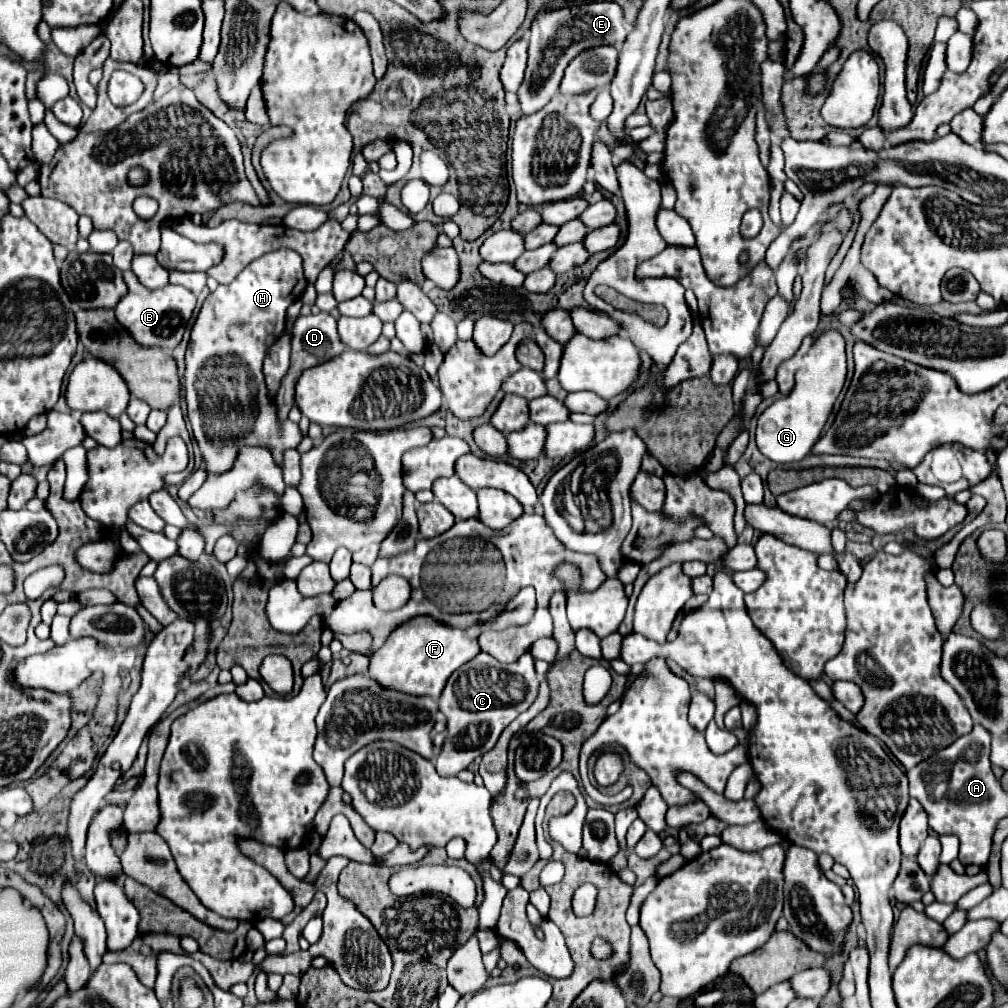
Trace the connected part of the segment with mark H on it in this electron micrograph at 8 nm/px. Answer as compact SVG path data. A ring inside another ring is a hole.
M277 249L249 263L233 283L219 285L217 291L213 291L205 299L197 315L197 321L191 329L191 341L185 353L185 363L187 363L185 399L189 407L189 421L193 427L193 435L201 447L203 463L209 473L229 471L233 467L233 461L237 459L237 449L243 445L269 447L277 465L281 465L283 451L297 447L301 443L303 433L297 423L277 421L277 407L271 399L265 397L267 387L265 387L261 367L263 367L265 351L285 331L287 307L303 295L305 287L307 287L307 281L303 277L299 253L291 249Z

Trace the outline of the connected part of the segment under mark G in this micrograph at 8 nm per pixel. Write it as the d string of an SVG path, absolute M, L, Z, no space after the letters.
M835 327L819 331L805 359L801 361L801 367L797 369L793 391L777 399L761 413L757 423L759 451L775 463L795 463L807 457L813 449L813 443L817 443L817 439L821 437L821 431L833 411L833 405L845 385L845 377L845 337Z

